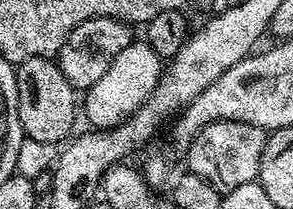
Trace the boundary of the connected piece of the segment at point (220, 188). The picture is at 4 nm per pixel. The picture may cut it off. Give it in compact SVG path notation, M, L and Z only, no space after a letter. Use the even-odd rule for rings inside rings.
M217 122L205 127L192 145L185 151L187 157L186 168L190 172L201 175L219 193L233 191L233 187L241 187L243 183L256 180L261 167L261 155L265 151L268 134L255 126L245 122Z

